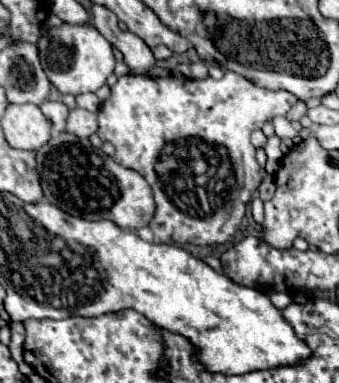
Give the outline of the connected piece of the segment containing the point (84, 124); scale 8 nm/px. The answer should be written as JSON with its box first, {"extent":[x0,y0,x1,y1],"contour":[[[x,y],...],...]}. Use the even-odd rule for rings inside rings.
{"extent":[67,109,97,137],"contour":[[[73,109],[67,117],[67,131],[77,137],[89,137],[97,131],[97,115],[85,109]]]}

